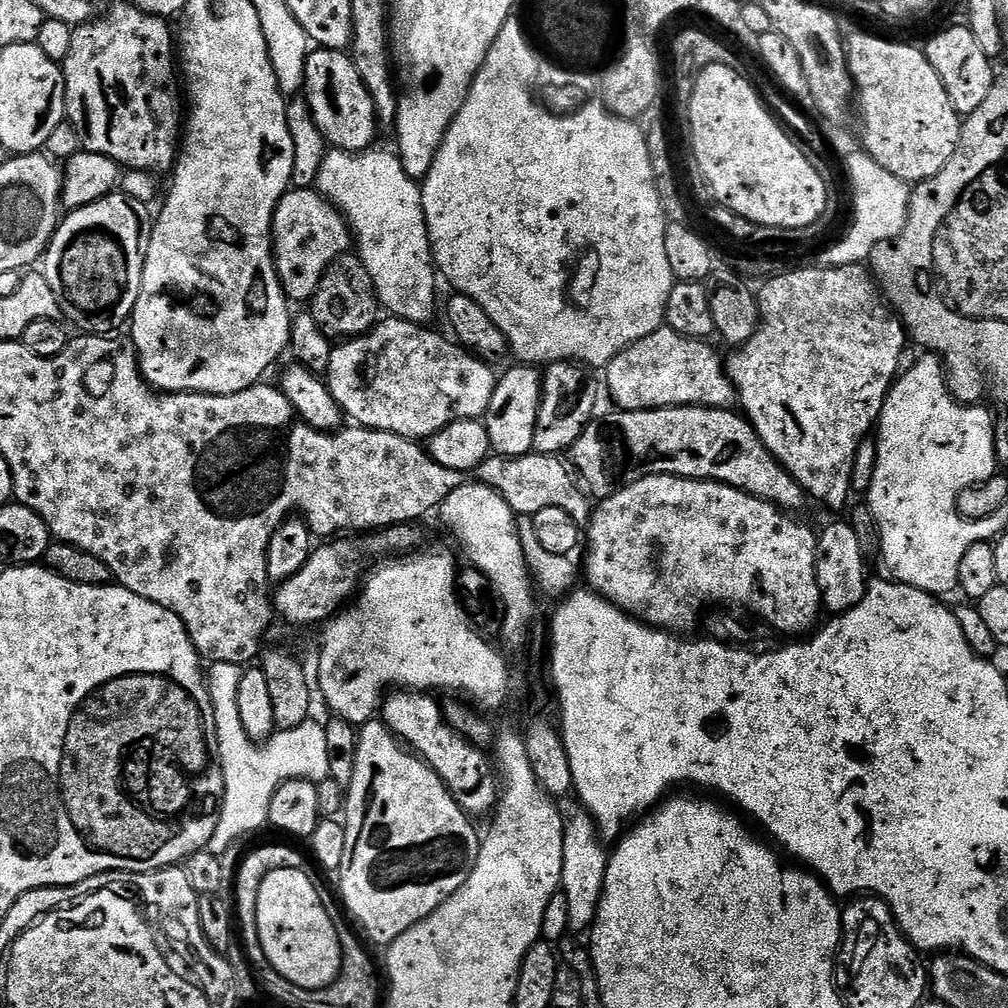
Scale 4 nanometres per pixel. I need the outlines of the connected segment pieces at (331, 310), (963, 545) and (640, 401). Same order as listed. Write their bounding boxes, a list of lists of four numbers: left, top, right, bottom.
[[310,254,382,338],[866,354,1005,598],[606,326,737,412]]

